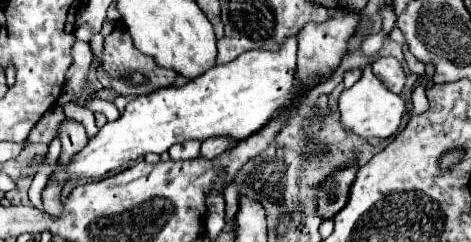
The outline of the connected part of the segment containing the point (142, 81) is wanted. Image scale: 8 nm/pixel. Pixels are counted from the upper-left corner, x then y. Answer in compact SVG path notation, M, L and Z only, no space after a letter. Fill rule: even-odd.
M124 26L112 30L112 34L104 38L104 68L110 74L112 90L116 90L118 94L150 94L162 86L170 86L178 78L174 70L158 66L152 56L136 50Z

